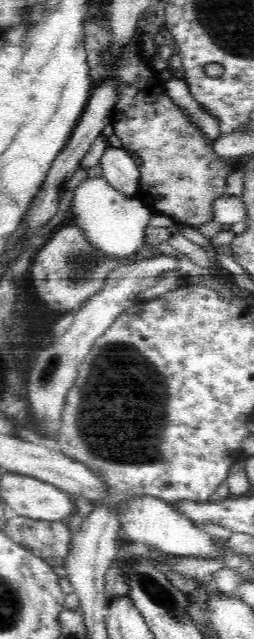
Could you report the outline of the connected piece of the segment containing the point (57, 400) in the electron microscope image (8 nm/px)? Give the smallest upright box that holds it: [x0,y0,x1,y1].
[23,252,178,440]

